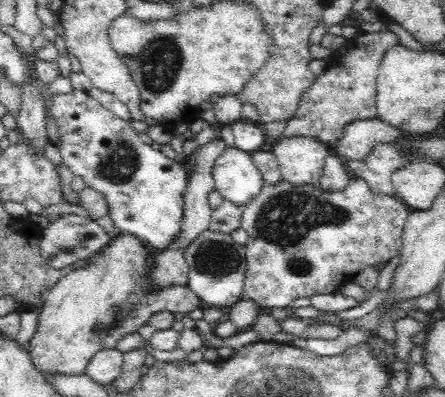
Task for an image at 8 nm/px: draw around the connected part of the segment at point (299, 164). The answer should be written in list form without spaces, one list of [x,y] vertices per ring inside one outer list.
[[[295,136],[288,140],[279,140],[270,148],[281,170],[282,180],[294,186],[316,186],[327,156],[331,153],[329,145],[305,136]]]

